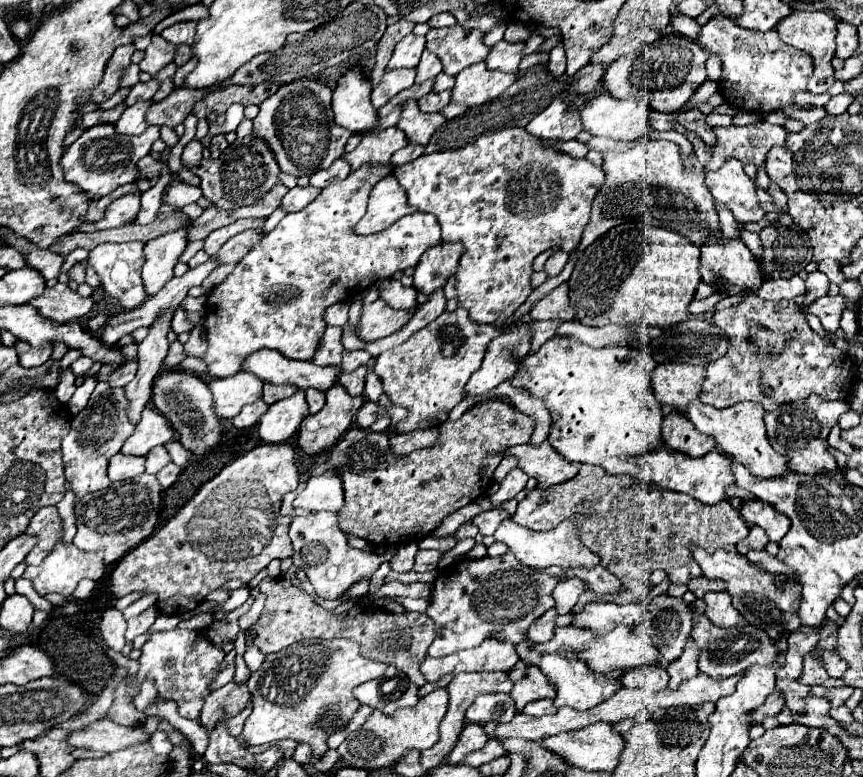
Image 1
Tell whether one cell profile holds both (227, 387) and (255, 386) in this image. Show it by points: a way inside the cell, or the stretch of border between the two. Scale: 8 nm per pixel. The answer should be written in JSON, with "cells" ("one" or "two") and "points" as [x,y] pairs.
{"cells":"one","points":[[241,386]]}

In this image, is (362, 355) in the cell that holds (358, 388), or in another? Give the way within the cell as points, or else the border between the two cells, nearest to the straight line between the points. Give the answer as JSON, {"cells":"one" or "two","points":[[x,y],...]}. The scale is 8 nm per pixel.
{"cells":"two","points":[[341,371],[344,371],[345,373],[350,373],[353,372],[355,369],[358,369],[361,365],[367,363]]}

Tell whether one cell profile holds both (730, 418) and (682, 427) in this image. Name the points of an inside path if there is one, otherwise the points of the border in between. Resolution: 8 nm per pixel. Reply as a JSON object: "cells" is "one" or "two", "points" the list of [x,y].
{"cells":"two","points":[[681,411],[686,418],[690,419],[690,422],[694,424],[698,432],[715,438],[717,447]]}

